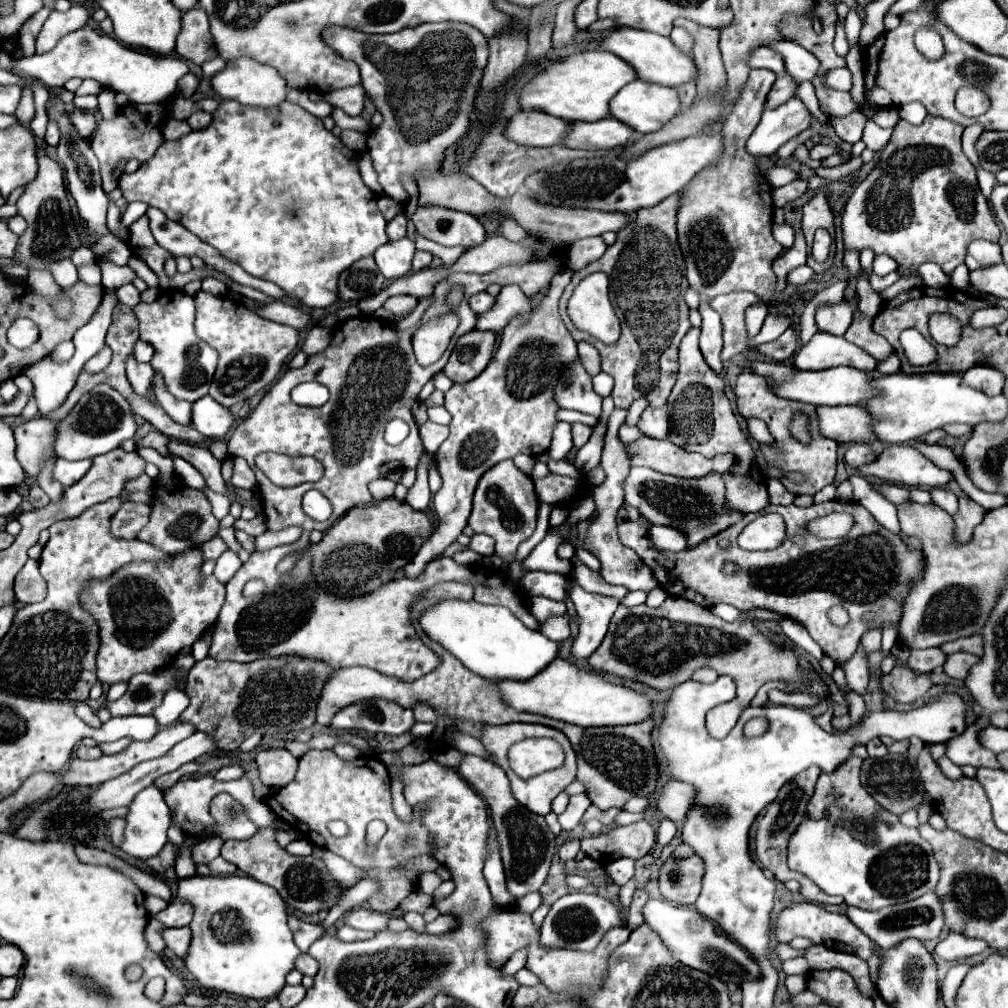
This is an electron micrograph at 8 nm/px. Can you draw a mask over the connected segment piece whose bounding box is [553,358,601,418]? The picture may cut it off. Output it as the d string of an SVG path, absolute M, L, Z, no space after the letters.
M577 358L569 368L565 368L565 372L561 372L553 398L559 408L577 410L595 418L601 414L601 396L595 394L591 376L583 368L581 358Z

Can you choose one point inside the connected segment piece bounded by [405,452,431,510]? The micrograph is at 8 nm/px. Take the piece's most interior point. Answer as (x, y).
(418, 495)

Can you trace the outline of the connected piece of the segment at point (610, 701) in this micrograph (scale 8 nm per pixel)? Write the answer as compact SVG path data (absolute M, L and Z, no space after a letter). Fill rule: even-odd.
M557 658L537 680L529 680L529 684L497 684L501 688L503 700L519 708L523 712L543 714L557 720L565 720L583 728L589 726L619 726L619 724L637 724L653 714L653 702L631 688L621 684L607 682L601 674L591 672L583 666L577 666L569 658Z

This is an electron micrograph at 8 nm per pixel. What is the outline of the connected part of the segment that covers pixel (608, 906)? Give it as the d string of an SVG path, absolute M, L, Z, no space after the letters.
M571 892L567 896L561 896L551 906L541 928L541 946L591 952L601 942L601 938L617 926L625 926L625 918L613 902L589 892Z

